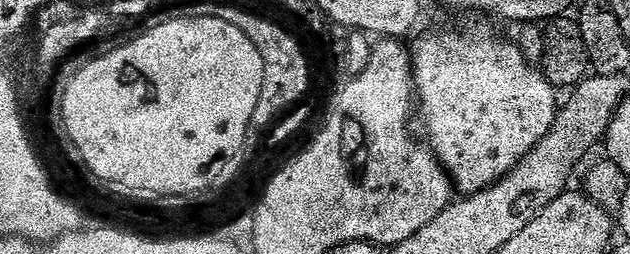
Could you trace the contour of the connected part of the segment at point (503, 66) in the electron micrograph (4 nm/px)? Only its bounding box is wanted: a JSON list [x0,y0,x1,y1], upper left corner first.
[412,26,560,195]

